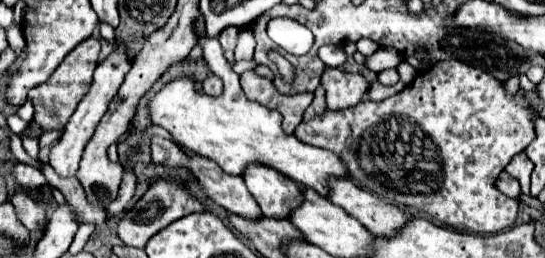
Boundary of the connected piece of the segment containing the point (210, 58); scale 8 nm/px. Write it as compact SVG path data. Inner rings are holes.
M203 17L199 19L197 33L199 41L203 41L203 57L209 69L223 81L223 93L217 97L209 97L195 89L193 79L179 77L165 85L163 91L153 97L149 105L153 123L165 127L181 145L215 161L229 175L243 175L247 165L259 163L279 171L281 175L301 183L307 189L317 191L321 197L329 197L329 179L349 175L345 163L333 151L303 145L295 135L287 135L281 129L283 115L279 111L245 99L239 77L233 73L231 65L224 57L219 41L215 37L203 37Z

